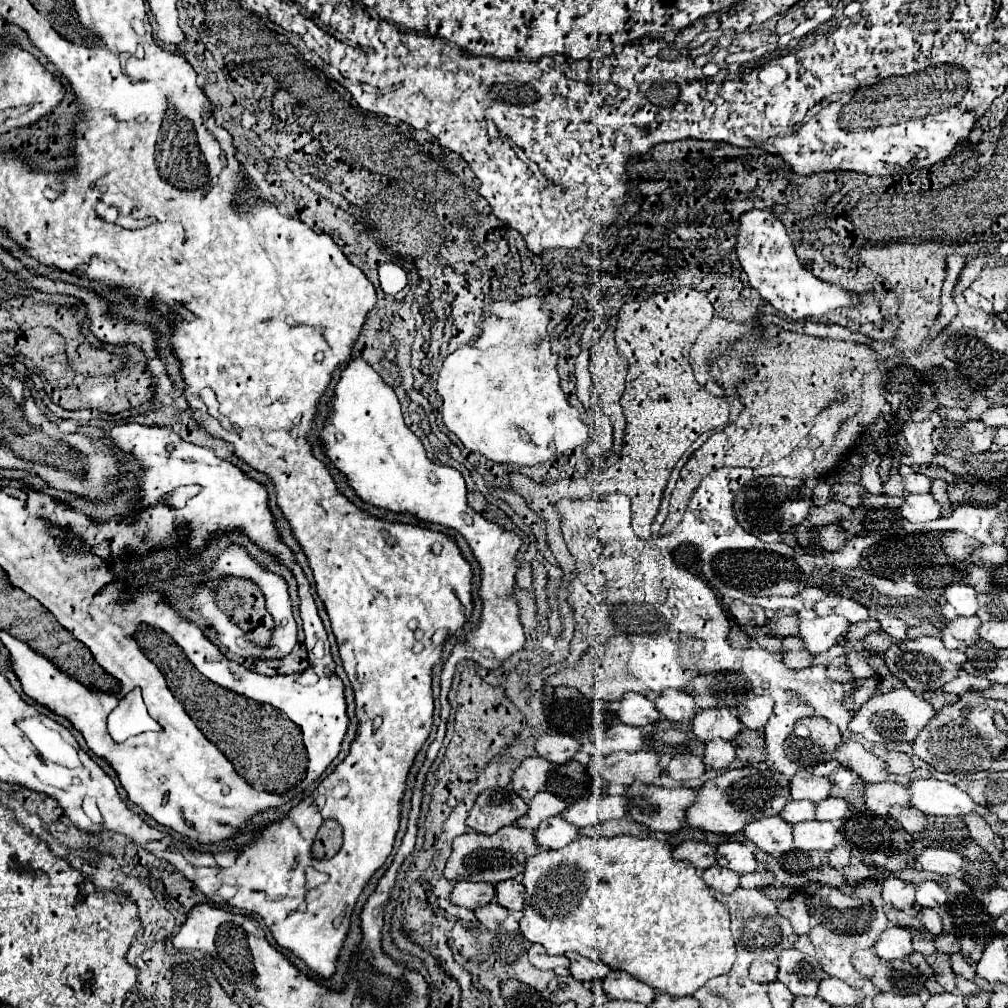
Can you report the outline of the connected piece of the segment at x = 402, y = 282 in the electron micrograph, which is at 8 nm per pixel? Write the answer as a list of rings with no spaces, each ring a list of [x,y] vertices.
[[[387,262],[379,268],[379,282],[385,294],[399,294],[407,286],[407,276],[403,268]]]

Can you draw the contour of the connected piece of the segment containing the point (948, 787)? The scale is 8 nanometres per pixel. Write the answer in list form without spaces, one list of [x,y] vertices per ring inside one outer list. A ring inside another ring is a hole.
[[[935,778],[927,780],[913,780],[909,784],[909,794],[911,794],[911,804],[925,812],[925,814],[935,814],[935,816],[963,816],[977,812],[977,804],[971,800],[969,794],[959,790],[957,786],[949,782],[939,782]],[[927,786],[935,786],[933,798],[927,798]]]

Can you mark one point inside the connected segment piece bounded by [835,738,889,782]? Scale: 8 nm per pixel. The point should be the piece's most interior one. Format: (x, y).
(851, 754)

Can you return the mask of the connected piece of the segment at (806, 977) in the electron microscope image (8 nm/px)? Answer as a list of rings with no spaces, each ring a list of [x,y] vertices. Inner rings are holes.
[[[783,950],[777,962],[777,980],[783,982],[793,996],[817,996],[817,986],[825,978],[825,972],[815,958],[797,950]]]

